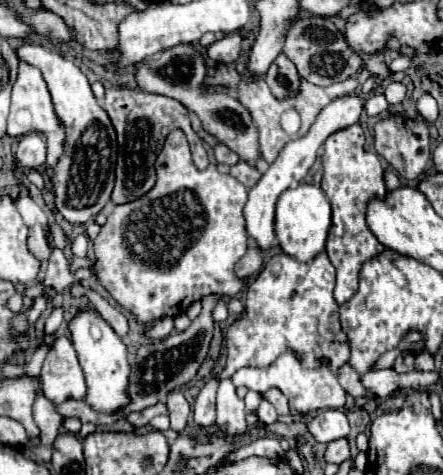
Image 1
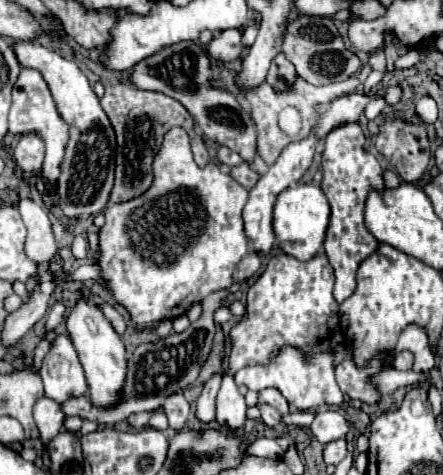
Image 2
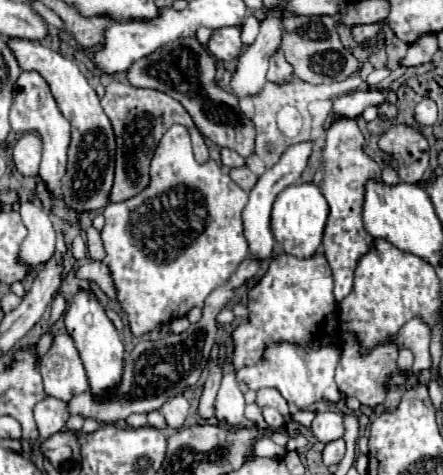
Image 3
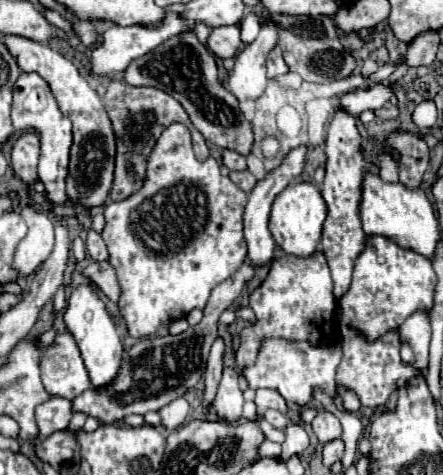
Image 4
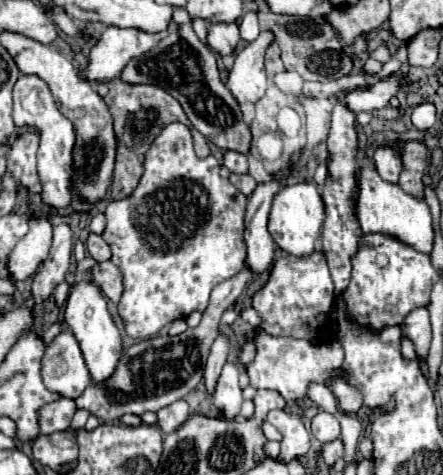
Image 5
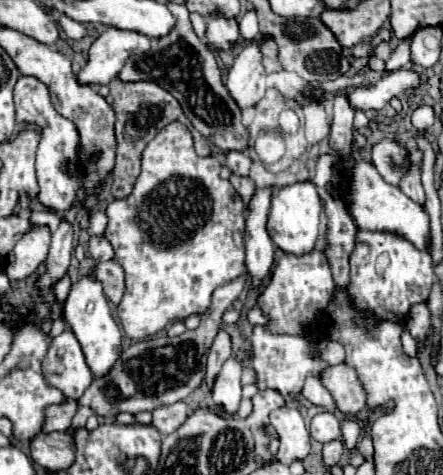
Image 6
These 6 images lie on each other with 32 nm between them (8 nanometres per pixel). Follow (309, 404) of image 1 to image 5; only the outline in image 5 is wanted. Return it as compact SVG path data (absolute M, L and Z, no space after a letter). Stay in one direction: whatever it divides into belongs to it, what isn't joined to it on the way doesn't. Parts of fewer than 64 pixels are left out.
M258 332L256 346L258 346L256 360L246 368L248 378L250 378L250 386L276 390L286 400L294 400L294 402L302 402L308 398L308 384L310 382L320 382L324 386L330 386L334 370L344 360L344 350L340 348L340 342L314 346L308 340L268 336L264 332Z

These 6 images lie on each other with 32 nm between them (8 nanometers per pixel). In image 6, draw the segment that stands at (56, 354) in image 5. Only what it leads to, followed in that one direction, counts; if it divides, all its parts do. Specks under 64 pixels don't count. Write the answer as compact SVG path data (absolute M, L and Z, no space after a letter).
M70 328L50 342L46 358L42 360L42 374L52 388L72 400L78 400L92 384L94 376Z

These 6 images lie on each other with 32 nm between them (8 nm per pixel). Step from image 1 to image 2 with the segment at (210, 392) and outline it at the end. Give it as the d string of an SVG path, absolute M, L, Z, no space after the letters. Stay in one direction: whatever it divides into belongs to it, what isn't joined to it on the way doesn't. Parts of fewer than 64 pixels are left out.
M214 374L202 388L202 394L196 400L196 418L200 422L212 422L214 420L214 402L216 402L216 392L220 388L220 374Z

